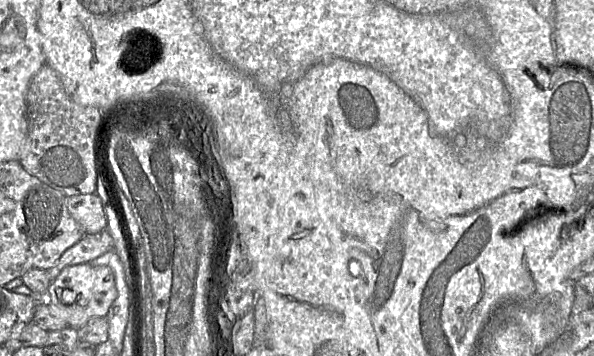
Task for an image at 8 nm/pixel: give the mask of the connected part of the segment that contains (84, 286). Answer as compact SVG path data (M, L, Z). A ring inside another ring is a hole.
M91 263L67 266L52 280L46 293L45 302L64 319L68 327L78 329L89 319L106 317L109 307L117 296L112 271L105 266Z

